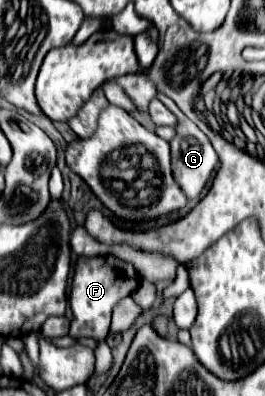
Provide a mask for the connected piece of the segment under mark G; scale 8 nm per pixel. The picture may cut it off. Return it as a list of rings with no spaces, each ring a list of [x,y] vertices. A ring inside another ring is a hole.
[[[157,93],[157,97],[161,99],[162,103],[165,103],[177,117],[179,117],[179,125],[177,125],[177,135],[171,139],[171,173],[175,177],[175,181],[179,183],[179,187],[183,189],[183,193],[187,195],[189,201],[197,201],[201,191],[205,189],[211,173],[215,171],[217,163],[219,163],[219,157],[213,149],[213,145],[209,143],[209,139],[199,131],[199,127],[195,123],[191,123],[181,111],[179,107],[175,107],[172,99]]]

